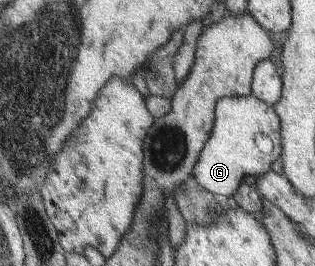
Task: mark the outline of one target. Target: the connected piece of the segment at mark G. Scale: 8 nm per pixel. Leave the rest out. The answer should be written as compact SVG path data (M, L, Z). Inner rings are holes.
M253 95L222 98L215 106L215 117L209 141L192 169L193 181L205 195L212 194L230 200L243 177L259 178L270 171L271 164L280 157L280 120L271 105Z

